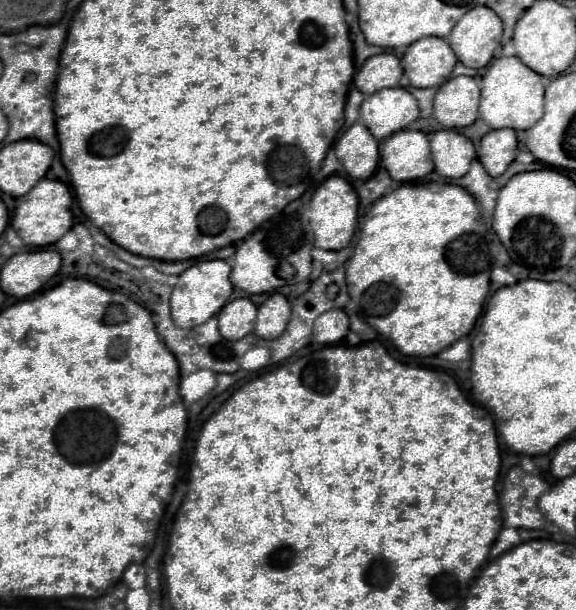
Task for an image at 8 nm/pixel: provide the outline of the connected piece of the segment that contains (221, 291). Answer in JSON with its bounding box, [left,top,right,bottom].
[171,260,233,328]

